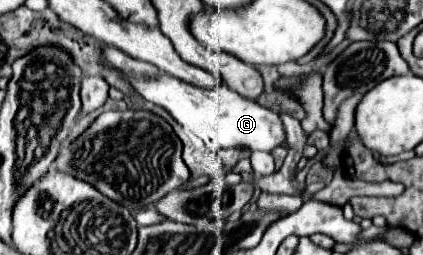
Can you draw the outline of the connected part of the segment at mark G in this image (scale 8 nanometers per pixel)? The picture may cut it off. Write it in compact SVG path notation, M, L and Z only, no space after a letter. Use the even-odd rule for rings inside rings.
M161 74L153 80L131 80L133 88L149 102L163 106L185 130L199 136L209 150L223 150L223 148L247 148L251 152L263 150L271 152L273 148L281 146L285 142L285 128L277 112L247 100L233 92L227 86L217 86L213 90L195 88L191 84L185 84L173 76Z

